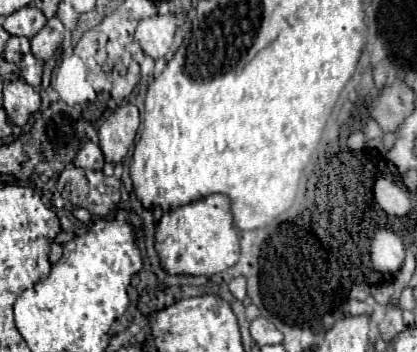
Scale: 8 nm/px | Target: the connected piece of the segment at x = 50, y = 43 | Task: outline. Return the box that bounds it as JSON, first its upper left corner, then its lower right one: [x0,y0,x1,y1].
[31,18,63,62]

